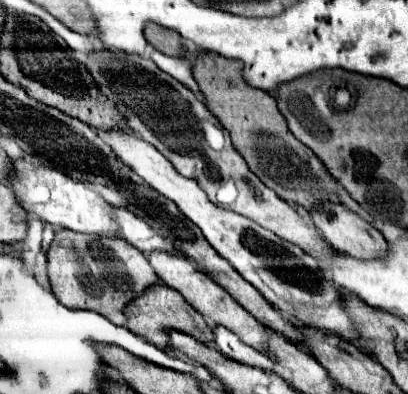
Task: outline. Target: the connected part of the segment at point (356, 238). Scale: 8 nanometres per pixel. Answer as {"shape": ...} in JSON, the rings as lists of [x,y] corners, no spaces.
{"shape":[[[324,203],[324,207],[320,211],[312,213],[312,219],[314,219],[314,225],[320,227],[324,239],[328,239],[328,243],[332,243],[332,247],[344,255],[352,255],[352,257],[364,259],[364,261],[380,259],[380,257],[388,255],[388,243],[382,237],[382,233],[374,225],[360,219],[356,213],[346,211],[340,203]]]}

